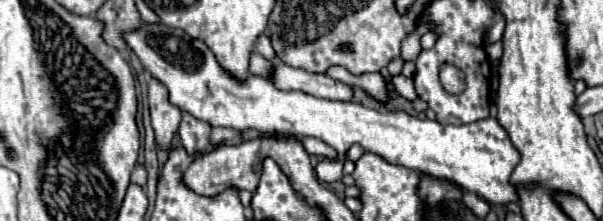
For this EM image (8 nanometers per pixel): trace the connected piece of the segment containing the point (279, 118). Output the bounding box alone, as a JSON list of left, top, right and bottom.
[122,23,520,203]

